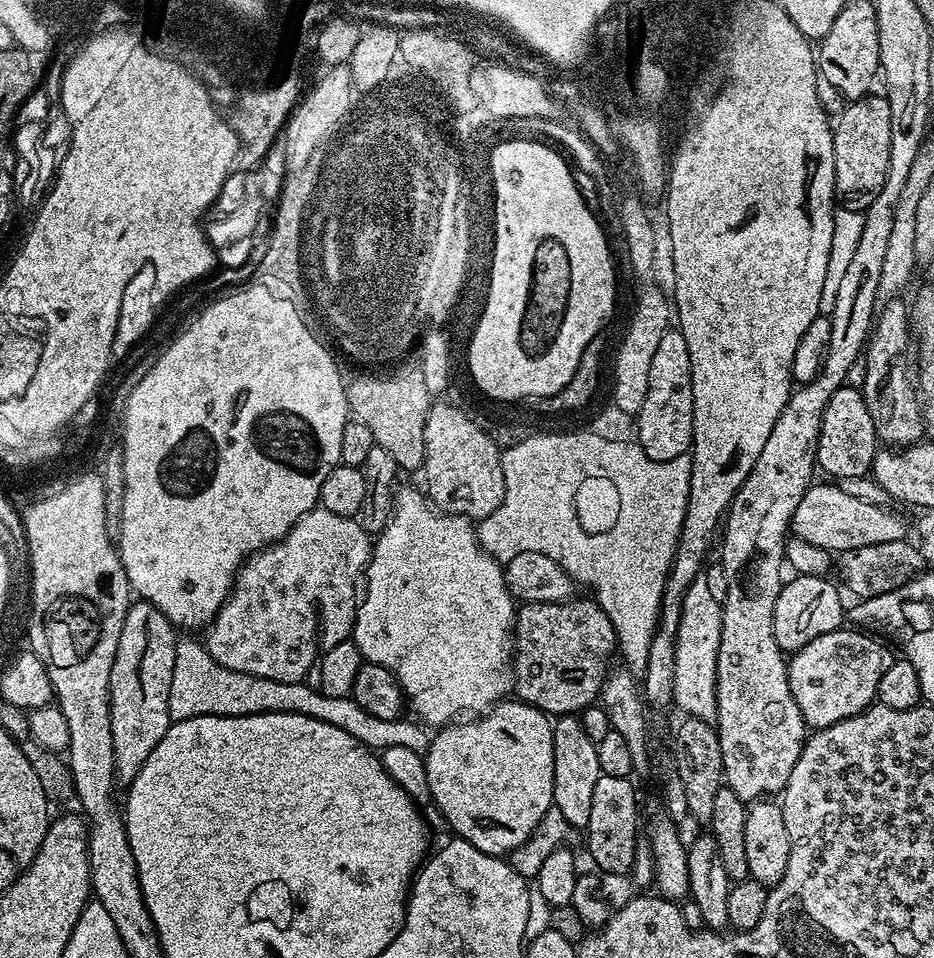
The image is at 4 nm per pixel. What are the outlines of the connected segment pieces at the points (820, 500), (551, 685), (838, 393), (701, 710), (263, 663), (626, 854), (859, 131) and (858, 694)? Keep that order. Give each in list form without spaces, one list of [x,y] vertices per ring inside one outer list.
[[[816,482],[809,485],[802,502],[792,515],[790,530],[795,539],[804,540],[833,554],[841,554],[864,546],[902,540],[907,521],[888,510],[883,505],[851,497],[838,484]]]
[[[576,599],[541,604],[525,603],[516,614],[512,658],[515,695],[524,703],[534,706],[539,712],[552,718],[580,714],[583,713],[583,708],[597,703],[600,688],[608,677],[610,665],[613,663],[612,651],[615,653],[618,648],[614,626],[595,599]]]
[[[852,387],[834,390],[830,402],[826,402],[826,414],[822,414],[822,430],[818,438],[816,462],[819,471],[829,472],[837,481],[869,475],[878,451],[874,418],[870,418],[870,410],[866,410],[864,393],[859,387]]]
[[[701,572],[694,578],[683,596],[682,614],[679,618],[675,644],[673,705],[680,708],[683,715],[692,716],[703,723],[713,723],[717,714],[717,656],[721,646],[721,601],[711,596],[706,578]]]
[[[317,506],[311,508],[281,540],[268,545],[267,548],[260,549],[259,552],[252,553],[240,565],[240,571],[237,572],[236,579],[232,582],[232,590],[228,593],[228,599],[225,600],[223,606],[218,610],[218,614],[213,618],[211,624],[207,625],[206,631],[203,633],[205,636],[202,636],[202,643],[214,658],[214,662],[226,666],[226,670],[238,670],[242,674],[254,674],[258,678],[270,678],[274,682],[301,683],[307,677],[304,675],[311,668],[313,671],[317,667],[318,661],[324,653],[332,647],[338,646],[343,640],[349,639],[352,635],[352,627],[356,621],[358,581],[365,575],[368,557],[372,554],[373,541],[370,536],[368,540],[368,535],[370,535],[369,529],[359,519],[343,516],[342,514],[330,514],[330,510]]]
[[[602,774],[598,778],[598,786],[594,786],[594,798],[590,805],[590,822],[586,829],[586,835],[588,835],[588,852],[592,855],[593,862],[601,868],[596,867],[601,873],[631,873],[638,843],[638,837],[636,837],[636,792],[632,789],[632,782],[631,779],[623,776],[605,776]]]
[[[869,94],[861,100],[851,101],[848,109],[834,120],[832,141],[836,194],[846,208],[867,208],[878,190],[882,190],[882,182],[886,182],[890,162],[890,102],[887,95],[876,95]]]
[[[841,626],[791,653],[788,660],[790,690],[809,729],[834,726],[834,722],[864,712],[876,700],[878,682],[892,665],[894,653],[883,644],[883,639],[864,632],[851,632],[848,626]]]

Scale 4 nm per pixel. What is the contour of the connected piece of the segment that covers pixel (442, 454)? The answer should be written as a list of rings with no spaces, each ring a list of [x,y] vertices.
[[[452,402],[433,403],[429,407],[426,418],[426,450],[422,475],[428,479],[426,495],[429,501],[442,512],[469,518],[491,518],[494,510],[498,510],[502,502],[500,464],[496,464],[496,452],[492,452],[491,442],[484,440],[484,435],[476,432],[476,427],[468,424],[468,420],[460,416],[460,412],[452,412]]]

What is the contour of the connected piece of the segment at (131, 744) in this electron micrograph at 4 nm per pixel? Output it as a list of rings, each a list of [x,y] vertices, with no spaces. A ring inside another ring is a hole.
[[[137,599],[129,607],[122,626],[122,638],[114,654],[108,691],[114,766],[116,779],[121,785],[131,784],[138,770],[142,770],[146,758],[150,758],[154,746],[162,742],[162,734],[166,734],[174,719],[170,701],[177,639],[177,629],[168,621],[166,614],[162,614],[162,610],[142,599]]]

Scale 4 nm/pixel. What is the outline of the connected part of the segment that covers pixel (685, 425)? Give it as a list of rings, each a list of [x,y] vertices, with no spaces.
[[[669,330],[658,341],[654,362],[650,362],[650,378],[646,390],[646,402],[635,417],[640,448],[650,458],[666,462],[670,458],[685,455],[692,446],[692,371],[690,350],[686,338],[679,330]]]

